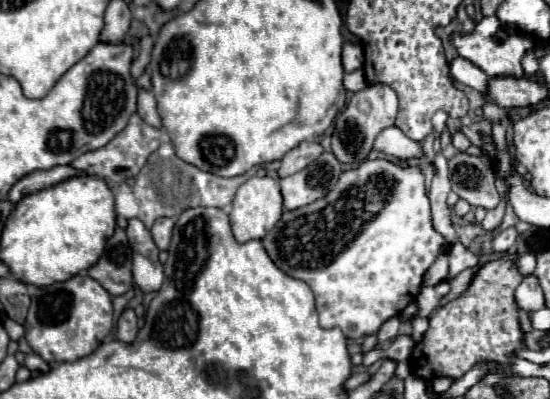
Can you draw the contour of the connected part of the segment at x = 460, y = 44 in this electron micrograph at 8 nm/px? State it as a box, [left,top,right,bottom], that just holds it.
[454,16,530,78]

